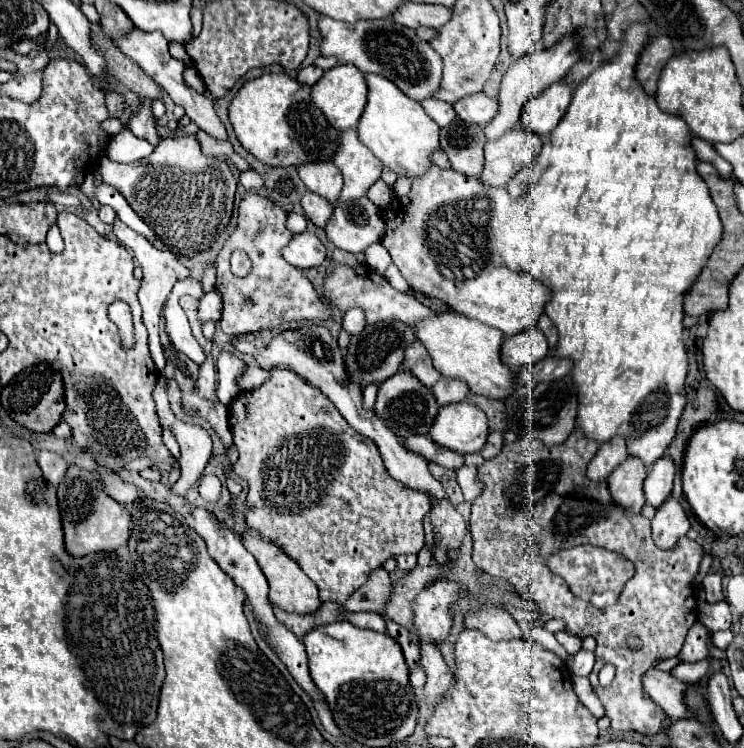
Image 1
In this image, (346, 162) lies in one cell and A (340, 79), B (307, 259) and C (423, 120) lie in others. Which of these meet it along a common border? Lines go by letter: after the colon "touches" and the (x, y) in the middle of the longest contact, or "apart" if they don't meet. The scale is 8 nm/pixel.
A: touches (348, 130)
B: apart
C: touches (366, 144)

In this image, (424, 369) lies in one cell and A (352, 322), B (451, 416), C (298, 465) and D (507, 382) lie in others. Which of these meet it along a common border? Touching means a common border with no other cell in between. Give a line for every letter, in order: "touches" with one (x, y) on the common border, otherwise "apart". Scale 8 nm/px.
A: apart
B: apart
C: apart
D: touches (429, 357)

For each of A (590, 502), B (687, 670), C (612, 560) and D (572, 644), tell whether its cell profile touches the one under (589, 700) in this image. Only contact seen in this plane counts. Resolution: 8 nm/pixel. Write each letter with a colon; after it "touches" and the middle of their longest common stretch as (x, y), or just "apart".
A: touches (596, 695)
B: apart
C: apart
D: apart

